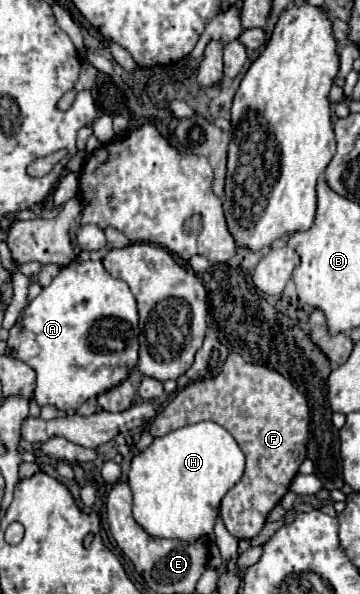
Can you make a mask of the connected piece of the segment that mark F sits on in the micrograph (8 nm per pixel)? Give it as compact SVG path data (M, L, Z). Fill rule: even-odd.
M230 354L220 376L190 382L160 410L156 420L150 422L148 432L152 438L160 438L172 430L204 420L212 420L226 428L246 456L244 476L228 496L224 496L220 518L232 536L238 540L250 540L260 534L270 510L288 492L302 460L306 458L310 422L308 400L278 372L248 364L242 356Z

